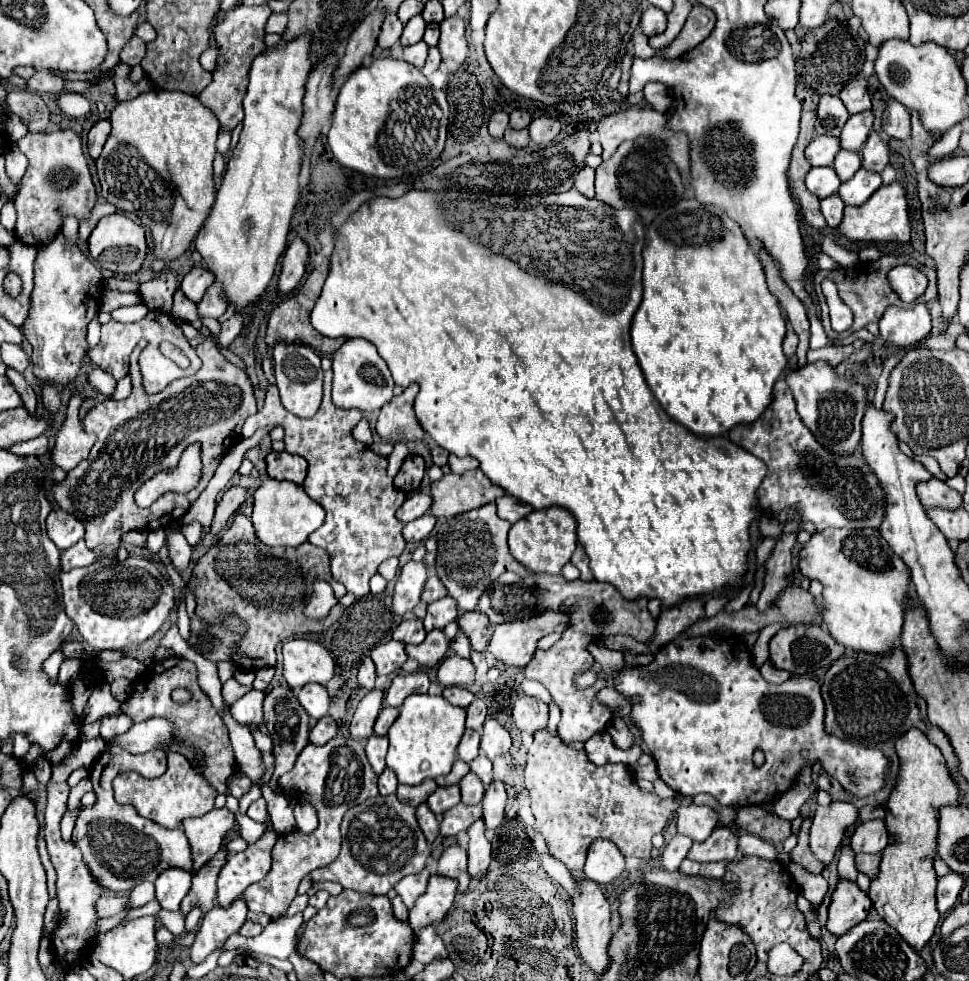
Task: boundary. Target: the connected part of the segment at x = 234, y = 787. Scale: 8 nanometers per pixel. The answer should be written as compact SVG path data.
M236 774L228 784L230 784L228 790L230 790L230 794L232 794L236 800L240 800L240 798L242 798L250 788L252 788L250 778L244 776L244 774Z

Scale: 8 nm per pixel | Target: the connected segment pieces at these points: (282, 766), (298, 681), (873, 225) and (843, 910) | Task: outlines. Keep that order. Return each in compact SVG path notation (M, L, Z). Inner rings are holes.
M276 686L272 688L264 698L264 728L268 730L272 738L272 756L274 756L274 774L268 782L268 786L276 792L278 790L278 778L292 770L298 754L308 744L308 732L310 732L310 718L306 710L296 702L294 692L288 686Z
M292 638L282 646L284 678L292 690L302 688L308 682L326 684L336 670L330 652L314 640Z
M892 182L890 186L880 186L880 190L876 190L876 194L872 194L872 198L868 198L864 206L858 208L846 206L838 232L846 240L858 240L858 242L908 242L910 220L904 188L898 182Z
M840 880L832 894L826 928L834 936L842 936L850 928L860 924L868 916L870 908L872 908L872 902L868 894L862 892L856 882Z

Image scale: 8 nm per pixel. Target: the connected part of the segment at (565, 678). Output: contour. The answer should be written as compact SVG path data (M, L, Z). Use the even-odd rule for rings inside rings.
M506 572L506 574L502 574L502 576L498 576L498 578L490 584L490 588L480 596L476 610L480 610L482 614L486 614L488 620L490 620L494 626L496 626L496 624L502 624L502 622L512 622L512 620L526 620L526 618L538 616L538 614L542 614L542 612L546 612L546 610L560 610L560 612L566 612L566 614L568 614L568 624L570 624L570 628L566 628L566 630L562 632L562 638L560 638L552 648L546 651L536 650L534 658L531 660L530 664L526 666L524 671L526 678L532 678L532 680L542 682L542 684L550 690L552 700L560 706L560 710L562 710L562 720L560 720L560 724L558 724L558 736L560 736L562 732L570 734L570 736L560 736L560 740L562 740L564 744L586 742L586 740L592 738L596 732L604 732L606 726L608 726L608 722L612 720L612 710L596 698L596 694L598 694L608 682L606 682L606 676L602 674L602 670L596 668L596 662L594 662L592 654L588 652L588 644L598 642L598 640L604 638L604 636L614 636L614 634L628 634L628 636L632 636L632 638L638 640L638 642L648 642L648 640L652 638L654 630L656 630L656 626L654 626L656 622L654 622L654 618L650 616L650 612L646 610L644 598L642 598L640 602L628 602L628 600L620 598L620 594L616 594L616 588L614 588L614 586L608 586L608 584L602 584L602 582L594 582L594 580L592 580L592 582L582 582L582 580L570 582L570 580L566 580L564 576L560 576L560 574L558 574L558 576L552 576L552 574L530 574L530 576L526 576L526 578L520 578L520 576L514 574L514 572ZM594 668L596 668L596 672L598 672L598 684L592 684L590 688L584 688L584 690L576 688L574 678L576 678L578 674L582 674L582 672L586 672L586 670L594 670Z

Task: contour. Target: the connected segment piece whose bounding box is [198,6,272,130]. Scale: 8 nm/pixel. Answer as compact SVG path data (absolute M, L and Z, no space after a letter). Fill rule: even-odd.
M238 6L230 12L226 12L226 16L216 24L212 32L220 54L216 60L212 84L202 90L198 100L216 114L216 118L220 120L220 130L234 130L242 122L242 116L244 116L242 100L246 94L248 70L250 70L252 60L266 52L264 26L266 26L266 20L270 18L270 14L272 14L272 10L268 6Z

